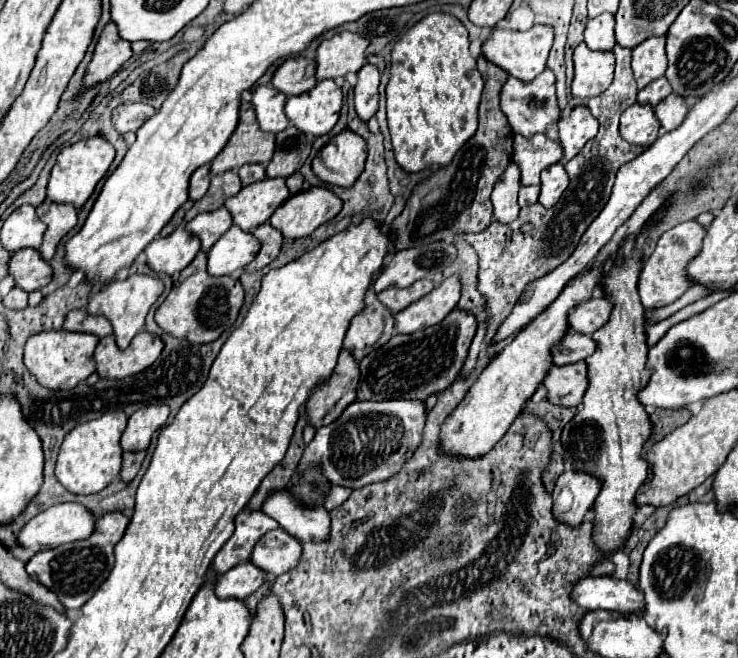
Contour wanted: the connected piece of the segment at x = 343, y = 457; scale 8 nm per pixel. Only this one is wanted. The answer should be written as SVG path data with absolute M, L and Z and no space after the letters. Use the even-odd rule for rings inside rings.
M384 400L384 402L352 402L338 420L316 430L314 440L306 446L298 464L300 470L322 464L332 484L362 488L382 482L398 474L406 458L414 454L426 424L426 404L422 400Z

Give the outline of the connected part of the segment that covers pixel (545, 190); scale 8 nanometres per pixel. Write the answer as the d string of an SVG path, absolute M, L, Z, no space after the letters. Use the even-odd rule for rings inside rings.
M556 162L554 166L548 166L546 170L542 170L542 192L538 202L550 208L560 200L566 188L568 188L568 174L562 162Z

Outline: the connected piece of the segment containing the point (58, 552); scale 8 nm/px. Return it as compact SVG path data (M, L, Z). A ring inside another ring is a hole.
M106 512L98 516L96 528L90 538L34 554L32 560L26 564L26 572L32 578L38 578L38 582L44 584L48 590L52 590L66 610L78 610L96 592L96 586L100 586L108 578L114 566L114 546L124 536L126 526L128 518L124 514Z

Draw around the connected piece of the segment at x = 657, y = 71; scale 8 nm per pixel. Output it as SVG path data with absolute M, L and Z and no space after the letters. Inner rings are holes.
M652 36L632 50L632 72L638 88L644 88L652 80L664 76L666 70L664 40L666 40L664 36Z

